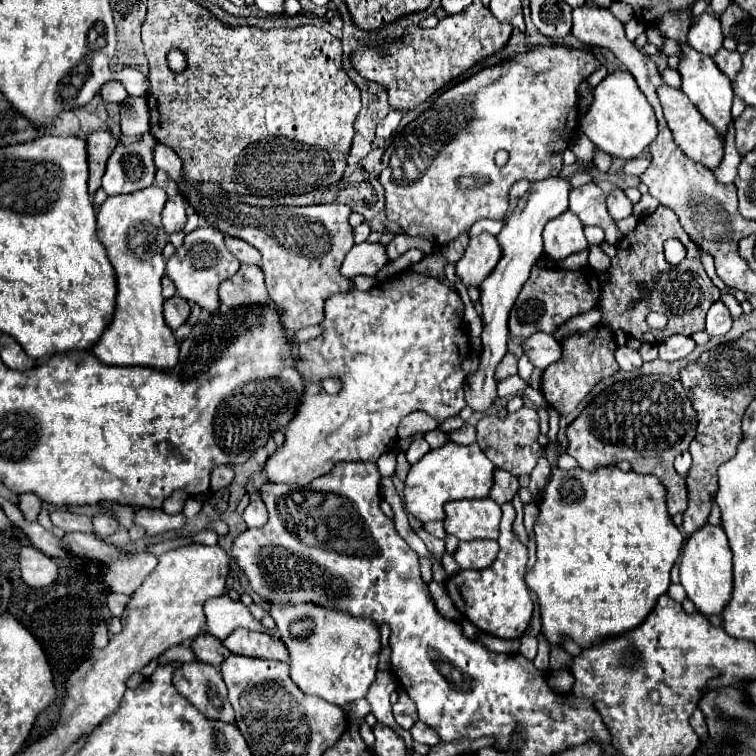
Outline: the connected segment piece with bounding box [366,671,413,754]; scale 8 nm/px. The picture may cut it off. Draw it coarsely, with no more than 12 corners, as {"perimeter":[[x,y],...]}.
{"perimeter":[[378,671],[366,699],[374,717],[404,739],[412,754],[410,731],[392,717],[390,693],[396,689],[388,671]]}

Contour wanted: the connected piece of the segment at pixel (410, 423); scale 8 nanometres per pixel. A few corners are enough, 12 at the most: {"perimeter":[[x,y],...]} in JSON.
{"perimeter":[[424,411],[408,413],[398,425],[398,437],[414,437],[436,429]]}

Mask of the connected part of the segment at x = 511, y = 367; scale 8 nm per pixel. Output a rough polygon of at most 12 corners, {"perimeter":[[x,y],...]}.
{"perimeter":[[506,355],[496,367],[498,381],[518,373],[518,359]]}

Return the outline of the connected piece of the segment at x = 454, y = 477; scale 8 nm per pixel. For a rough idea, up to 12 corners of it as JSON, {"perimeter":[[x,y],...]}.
{"perimeter":[[476,443],[430,449],[404,479],[404,507],[442,521],[444,503],[488,497]]}

